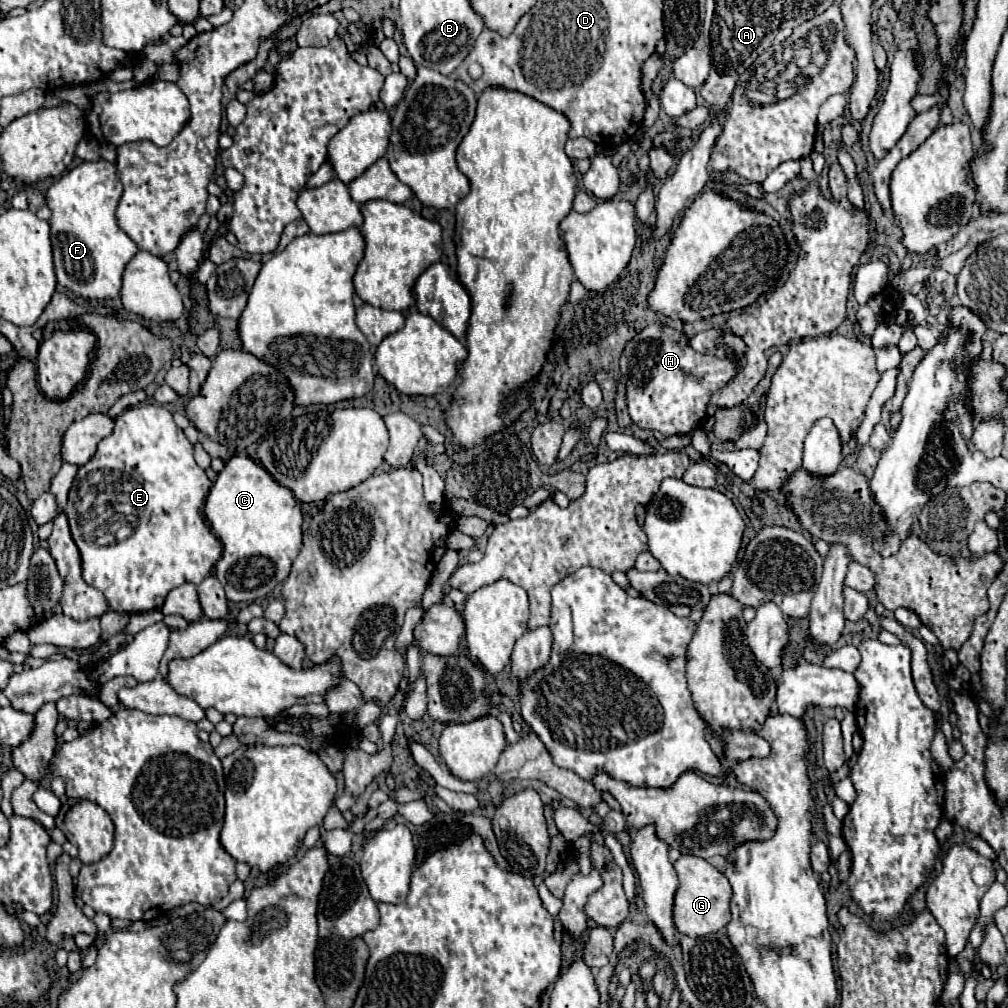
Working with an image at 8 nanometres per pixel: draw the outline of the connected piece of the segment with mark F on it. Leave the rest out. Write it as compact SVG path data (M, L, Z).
M106 159L82 161L46 191L46 205L52 211L50 239L58 283L86 301L114 299L120 293L126 263L138 253L136 243L116 221L120 197L122 183L116 165Z

